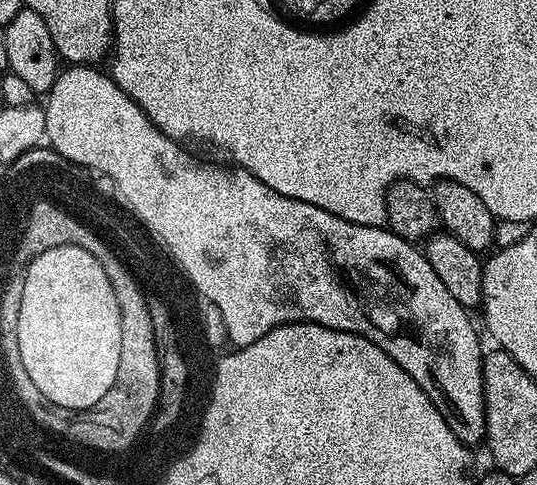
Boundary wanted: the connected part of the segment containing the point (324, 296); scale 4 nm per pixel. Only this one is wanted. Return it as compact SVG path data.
M68 65L60 73L53 88L46 91L45 98L47 98L47 102L45 101L43 111L47 129L46 141L49 143L50 149L55 150L61 157L65 157L71 162L90 167L99 166L100 172L106 172L115 177L117 185L123 189L123 194L127 197L127 203L135 206L139 218L142 218L143 222L148 222L147 226L153 224L153 229L160 234L161 240L165 241L167 246L171 246L171 250L175 250L175 256L179 258L179 262L187 265L187 271L193 271L194 274L199 275L200 286L211 293L214 302L219 302L220 308L228 317L225 337L231 340L235 347L248 346L253 336L265 336L270 330L283 326L286 322L312 322L321 324L325 328L360 334L373 344L377 344L377 348L381 348L389 356L393 356L393 360L397 360L397 364L401 364L401 368L405 368L405 372L409 372L409 376L413 376L413 380L417 380L417 384L421 384L421 388L429 396L429 400L433 400L433 404L439 407L443 417L447 419L449 428L457 436L457 440L463 442L464 446L474 448L478 442L480 445L486 439L487 397L483 387L485 349L483 350L482 344L479 343L479 334L475 331L470 316L467 315L470 314L468 307L457 304L457 300L453 300L453 295L446 290L445 284L441 284L441 276L437 276L437 272L433 272L433 264L429 264L426 253L416 243L407 242L390 228L353 224L333 212L325 212L325 208L317 208L317 204L281 196L281 192L273 192L273 188L269 188L269 184L261 184L261 180L257 180L257 176L253 176L248 170L240 170L231 164L214 166L211 162L202 162L201 159L194 158L189 151L179 147L182 145L177 144L176 139L168 138L153 125L149 116L145 116L143 109L113 81L110 73L103 71L102 74L94 65Z

